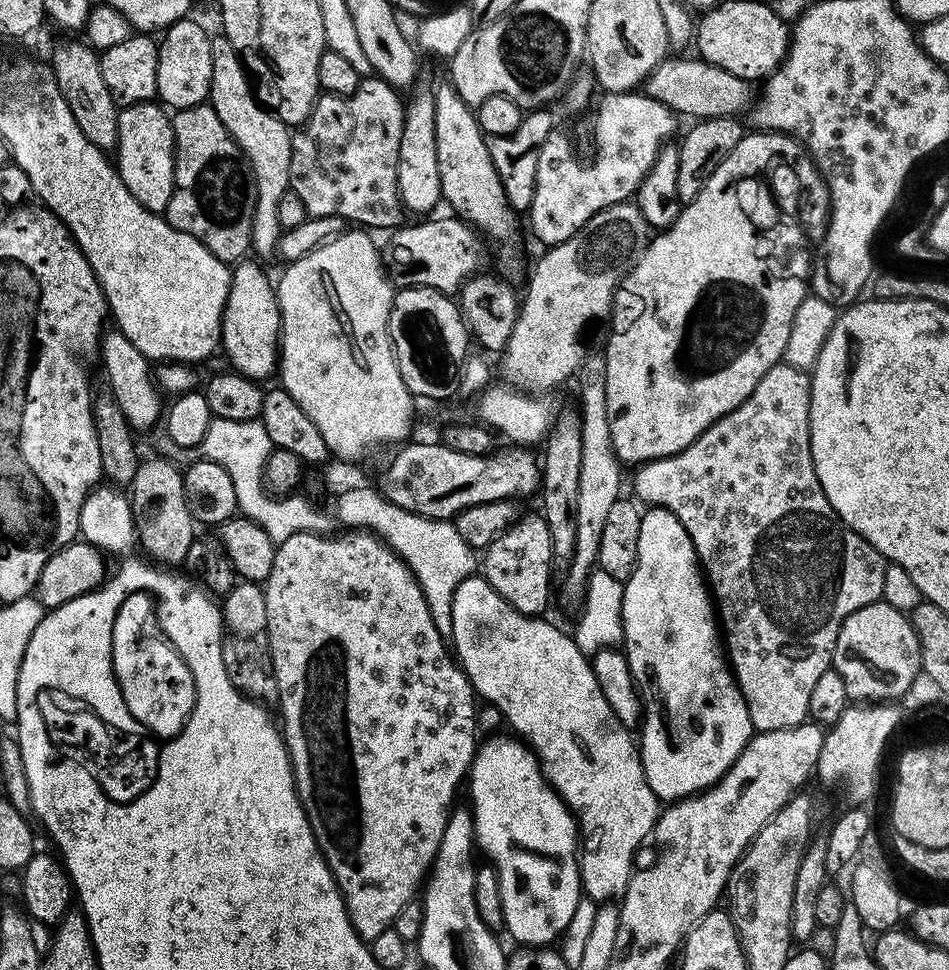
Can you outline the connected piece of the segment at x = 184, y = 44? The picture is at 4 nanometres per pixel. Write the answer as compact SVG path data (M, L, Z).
M192 19L175 20L170 27L163 29L161 36L164 37L158 40L160 49L156 95L161 105L172 110L203 104L210 94L210 78L214 74L212 36L198 21Z

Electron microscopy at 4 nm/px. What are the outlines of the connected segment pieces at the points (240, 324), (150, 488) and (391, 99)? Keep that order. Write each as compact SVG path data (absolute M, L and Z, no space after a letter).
M251 260L239 261L232 271L230 294L224 307L221 349L231 369L248 380L264 382L275 375L279 365L280 304L275 287L263 270Z
M160 456L153 460L141 459L138 474L130 485L130 503L139 547L144 547L145 554L153 556L157 565L183 565L186 550L190 550L190 542L198 538L198 521L193 518L186 502L183 471L179 467L176 469L170 461L163 460Z
M372 74L367 78L361 79L356 93L349 97L321 95L315 106L312 108L311 115L305 120L292 135L291 158L290 158L290 178L288 179L289 189L296 193L298 198L305 204L305 210L309 217L340 217L346 222L354 221L358 226L373 230L387 230L399 227L403 221L404 208L400 202L400 191L396 188L396 167L398 166L398 149L400 149L400 129L402 127L402 99L401 93L397 89L389 86L385 80Z

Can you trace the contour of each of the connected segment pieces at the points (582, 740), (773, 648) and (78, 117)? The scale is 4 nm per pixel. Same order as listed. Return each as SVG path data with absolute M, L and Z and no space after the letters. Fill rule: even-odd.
M473 574L463 580L458 590L454 590L450 644L455 659L468 675L472 691L481 701L489 700L508 719L513 728L511 731L535 752L548 785L578 821L578 859L583 895L589 900L608 902L623 897L624 887L634 871L632 859L640 843L656 825L662 804L654 790L650 790L650 782L646 782L633 733L614 714L602 690L598 690L598 678L594 678L591 659L569 633L567 636L562 629L544 619L514 610L514 606L510 606L510 602L506 602L506 598L502 598L502 594L498 594L483 575Z
M787 362L776 364L765 374L762 382L754 386L746 402L742 402L733 412L711 424L689 448L673 456L649 460L648 463L639 465L635 469L636 477L632 480L633 486L636 487L634 496L637 501L670 510L670 514L674 514L674 518L682 522L686 534L690 534L690 542L700 560L706 583L718 605L718 624L723 632L722 640L726 645L728 662L756 732L796 728L809 719L810 694L814 691L819 676L826 674L826 670L832 667L832 655L838 642L838 630L842 630L842 622L846 622L846 618L854 614L854 610L862 610L862 606L877 603L882 594L882 574L886 563L884 556L874 546L870 546L870 542L863 540L853 528L842 522L842 518L836 513L834 506L830 506L818 482L810 450L811 394L812 382L805 369L795 368Z
M83 41L68 42L55 50L50 59L50 67L58 82L59 92L66 98L79 129L100 149L113 151L118 142L120 108L103 81L99 55Z

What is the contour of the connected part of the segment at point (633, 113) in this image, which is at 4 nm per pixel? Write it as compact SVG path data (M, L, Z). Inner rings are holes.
M639 91L613 92L603 97L600 105L595 105L596 113L592 116L592 132L596 136L604 136L604 152L600 152L592 160L592 165L583 164L572 149L572 140L566 133L553 130L550 138L546 138L546 146L542 146L542 155L538 158L538 178L534 188L534 202L528 207L526 219L532 223L532 232L544 243L544 246L561 244L576 235L594 214L598 214L611 204L623 204L635 197L640 183L654 166L661 147L673 139L676 132L677 113L662 102L650 100Z

